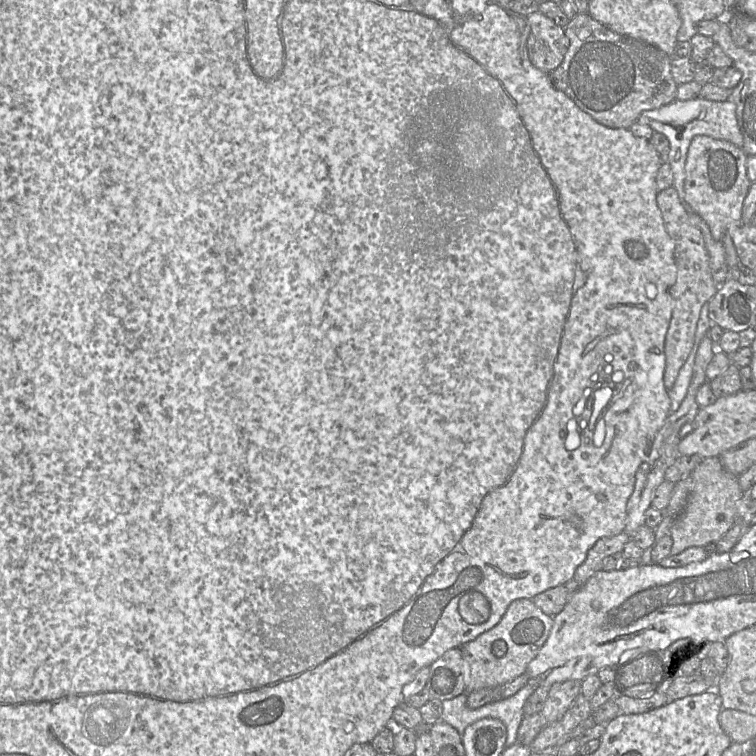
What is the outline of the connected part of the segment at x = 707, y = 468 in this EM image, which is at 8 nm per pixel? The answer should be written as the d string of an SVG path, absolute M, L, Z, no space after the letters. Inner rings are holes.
M719 457L704 458L691 473L692 489L682 513L674 520L670 535L673 539L671 555L689 547L707 548L719 540L737 521L737 510L743 496L738 477L728 472Z

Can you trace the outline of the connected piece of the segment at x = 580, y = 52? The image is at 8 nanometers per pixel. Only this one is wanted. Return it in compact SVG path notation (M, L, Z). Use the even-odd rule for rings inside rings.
M577 13L564 28L568 50L563 62L549 75L553 86L566 94L581 110L610 128L629 129L647 110L658 109L676 100L678 85L671 73L668 54L648 43L618 34L588 13Z

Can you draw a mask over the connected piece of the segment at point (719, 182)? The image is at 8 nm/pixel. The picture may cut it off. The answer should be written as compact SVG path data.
M697 135L689 146L685 163L685 200L703 218L713 238L721 241L728 226L742 218L744 200L752 184L747 176L747 154L733 143Z

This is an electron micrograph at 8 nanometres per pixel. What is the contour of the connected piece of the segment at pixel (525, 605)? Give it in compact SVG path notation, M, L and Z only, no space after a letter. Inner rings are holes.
M532 599L514 600L496 626L460 647L465 660L465 693L496 688L526 673L529 663L546 642L553 621Z

